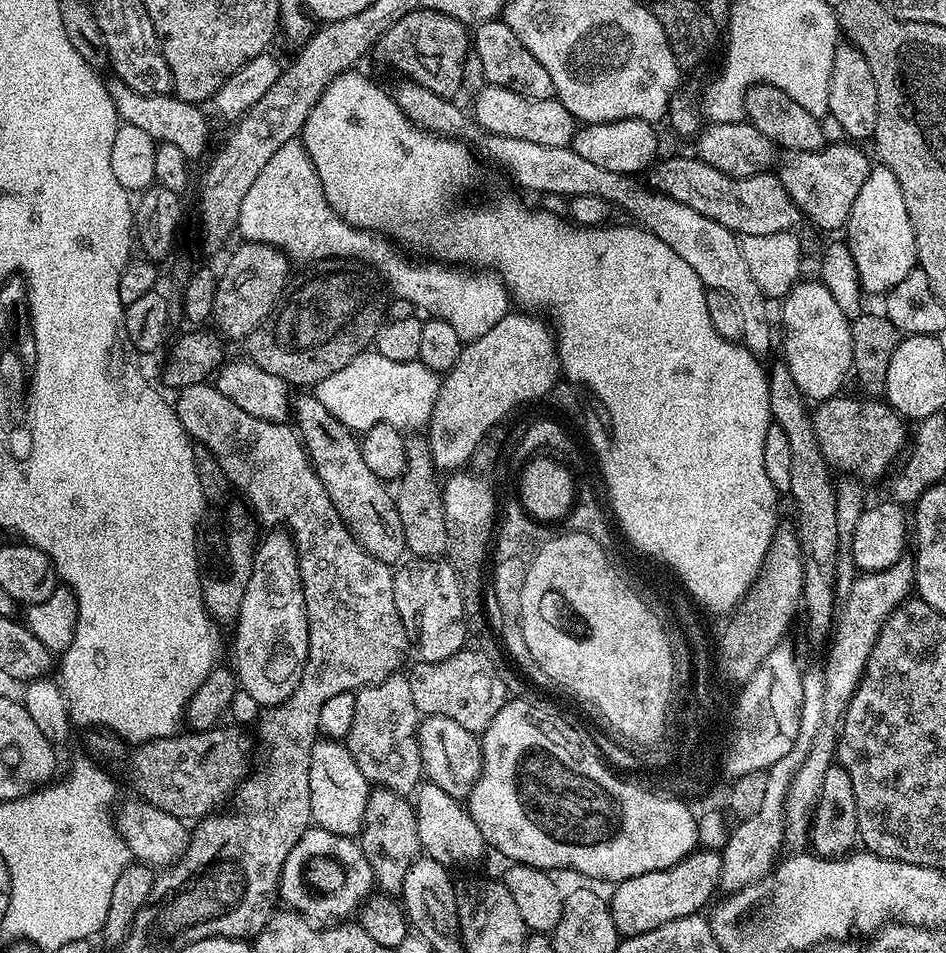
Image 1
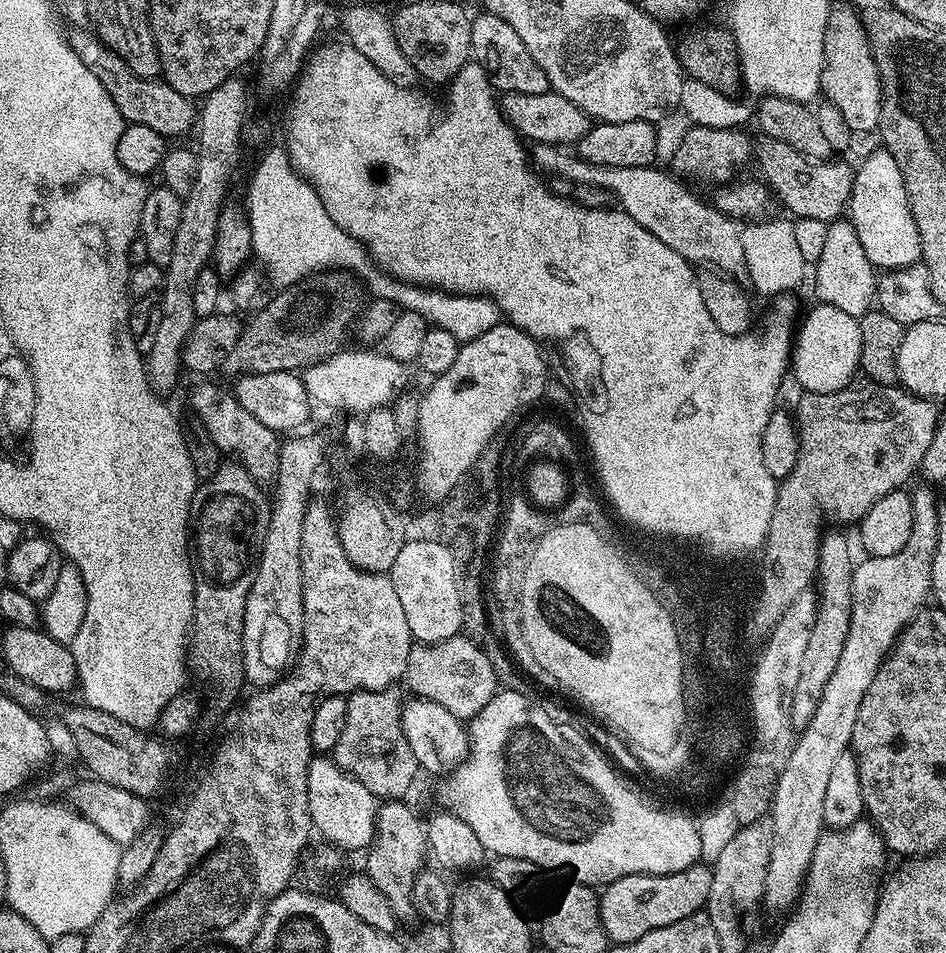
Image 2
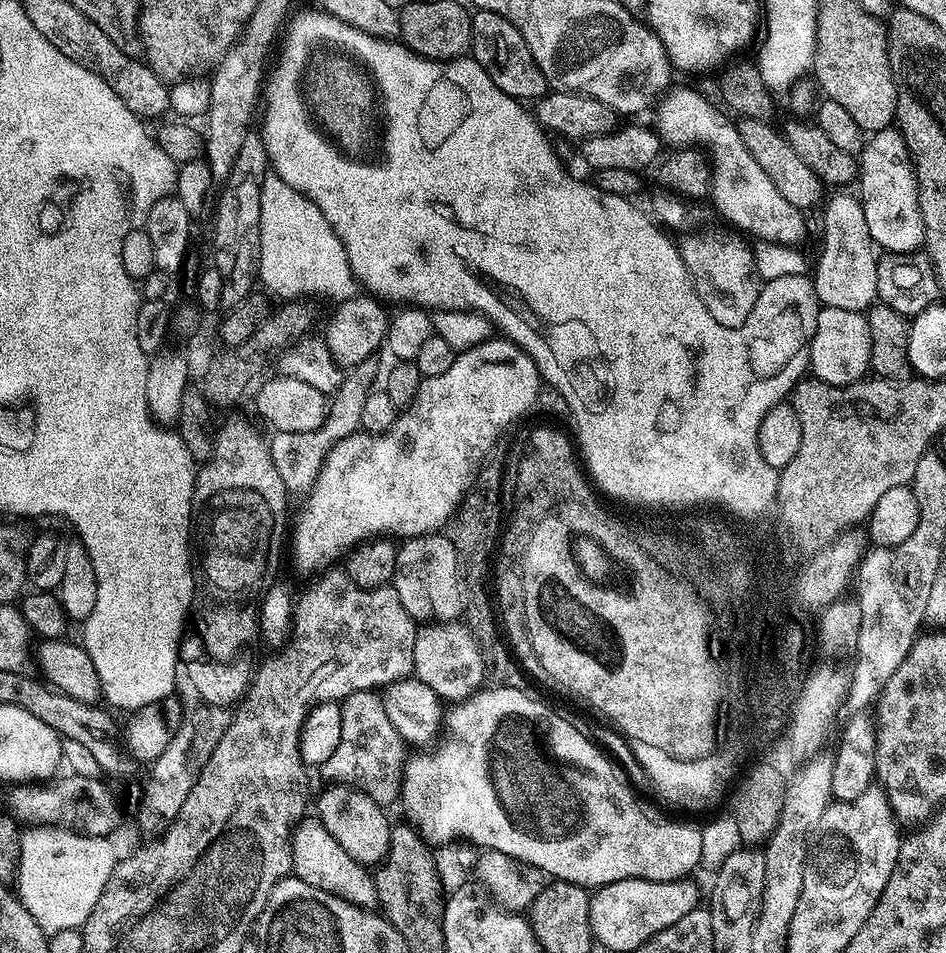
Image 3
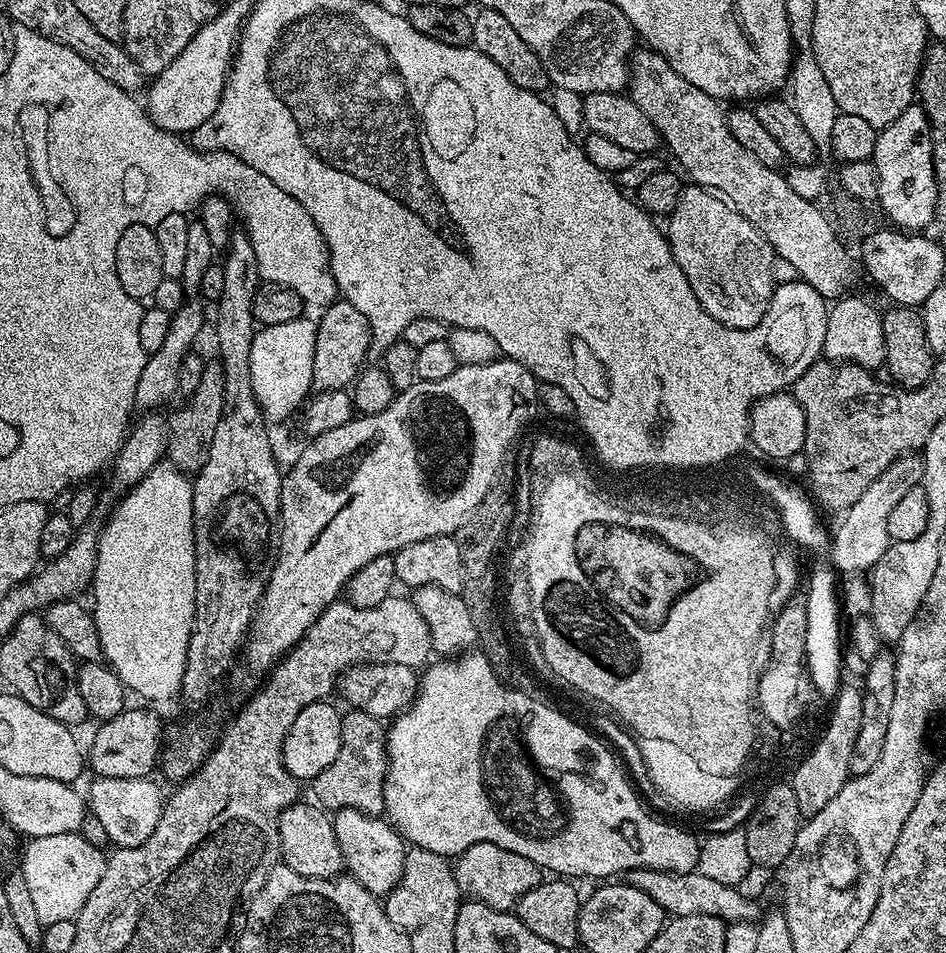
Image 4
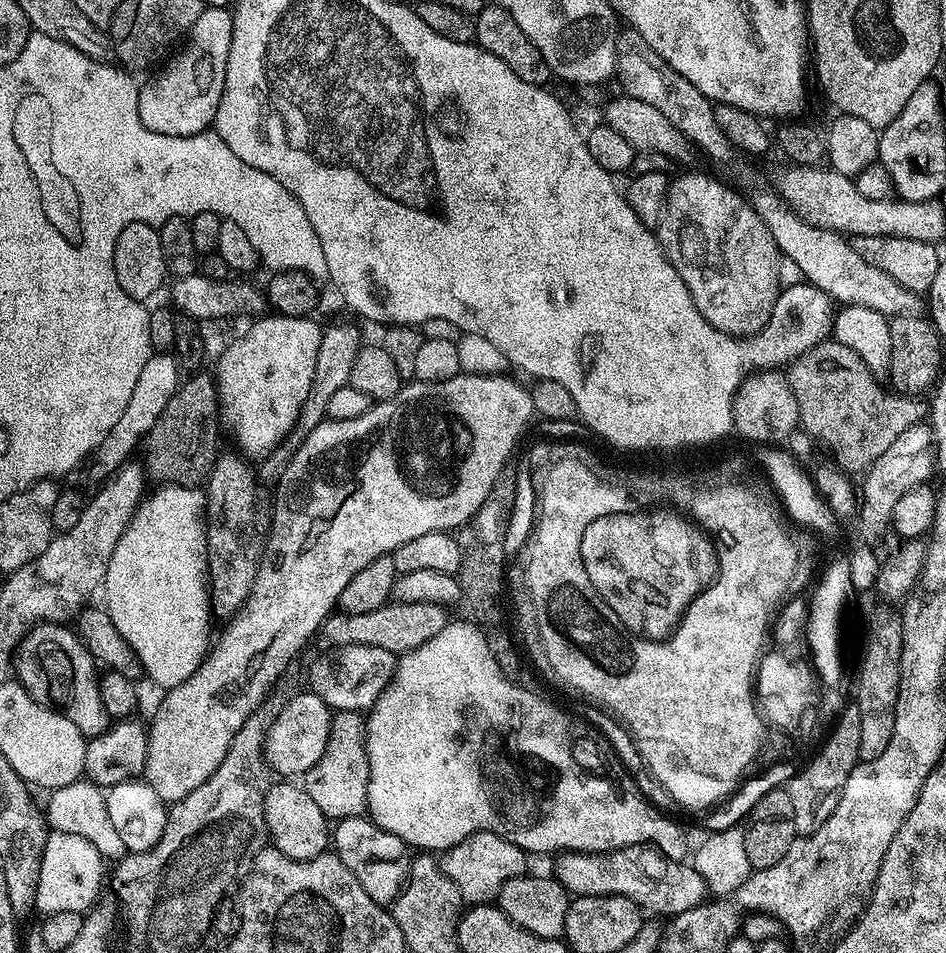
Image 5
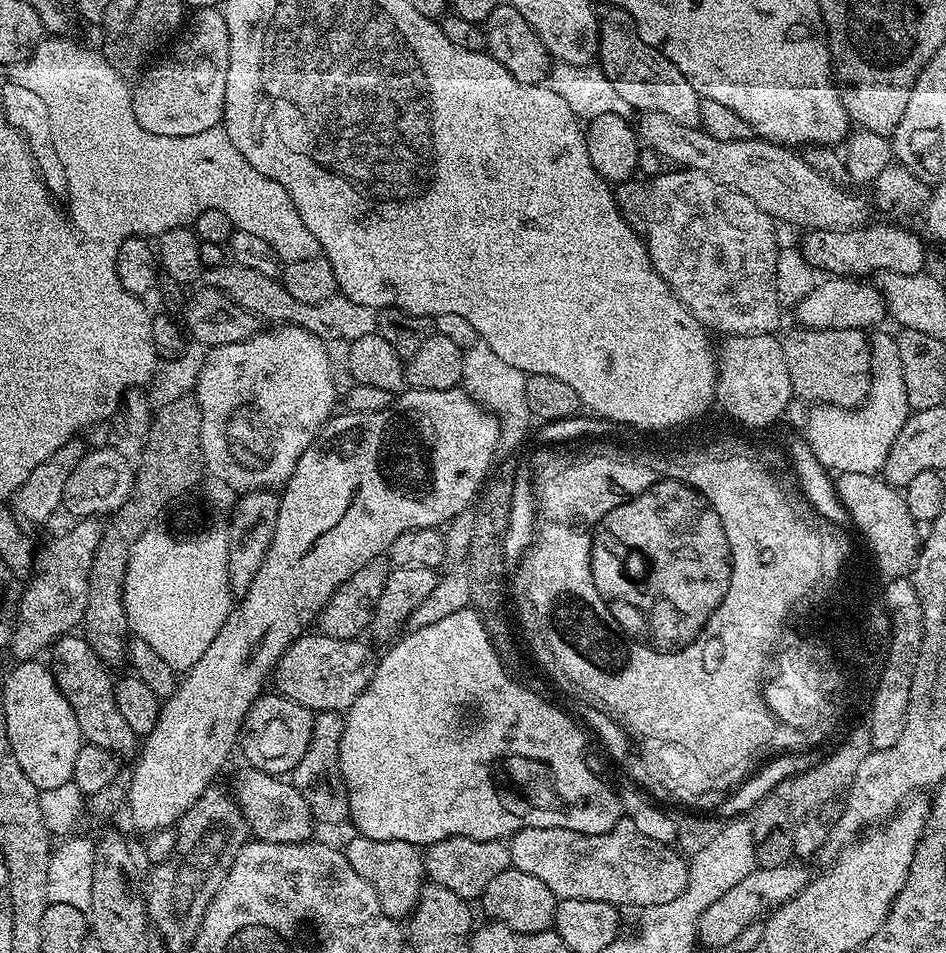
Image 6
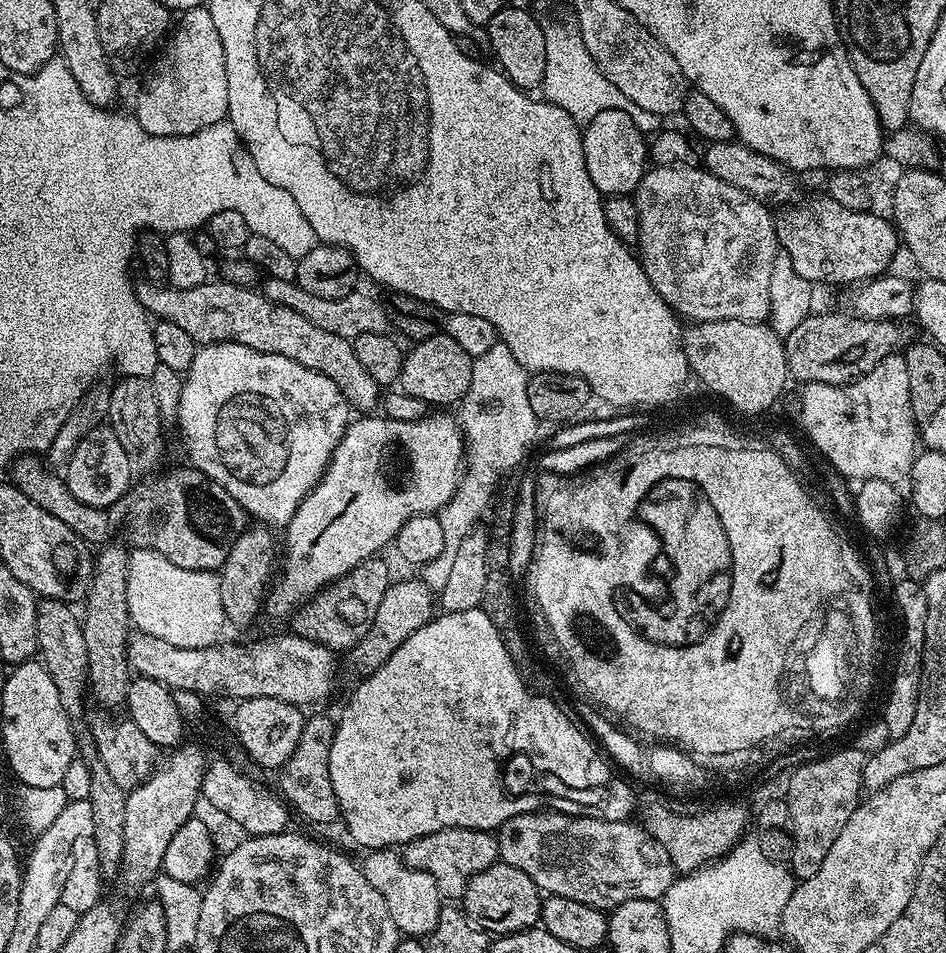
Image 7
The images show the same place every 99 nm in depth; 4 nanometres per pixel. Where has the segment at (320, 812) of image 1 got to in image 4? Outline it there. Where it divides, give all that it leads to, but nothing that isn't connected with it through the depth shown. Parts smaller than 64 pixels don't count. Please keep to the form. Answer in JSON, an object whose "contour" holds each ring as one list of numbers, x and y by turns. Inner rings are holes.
{"contour":[[337,808,331,817,334,835,341,847,341,858,347,875,365,888,371,896,383,898,402,876,406,841,387,819,367,816,353,808]]}

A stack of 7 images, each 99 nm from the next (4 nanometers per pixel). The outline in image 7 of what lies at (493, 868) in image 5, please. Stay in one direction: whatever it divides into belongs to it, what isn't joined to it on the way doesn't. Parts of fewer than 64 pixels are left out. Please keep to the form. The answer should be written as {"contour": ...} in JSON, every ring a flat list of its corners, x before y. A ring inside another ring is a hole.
{"contour":[[447,828,434,834,426,834,422,838,414,838,403,845,402,855,406,866,414,870,422,870,438,882,441,897,463,897,466,886,474,874,486,870,491,864,500,860,498,842,492,832,483,832,473,828]]}

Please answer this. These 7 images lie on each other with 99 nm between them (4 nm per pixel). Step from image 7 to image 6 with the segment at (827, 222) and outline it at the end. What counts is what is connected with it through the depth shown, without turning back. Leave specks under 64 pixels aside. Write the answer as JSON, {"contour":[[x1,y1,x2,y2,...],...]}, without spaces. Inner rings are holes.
{"contour":[[869,222,855,230,809,231,802,243,806,262,810,262,810,266,821,273,836,278,864,278,867,272,921,275,925,271,923,242,914,233,899,228,896,225,899,223,884,223,888,224]]}

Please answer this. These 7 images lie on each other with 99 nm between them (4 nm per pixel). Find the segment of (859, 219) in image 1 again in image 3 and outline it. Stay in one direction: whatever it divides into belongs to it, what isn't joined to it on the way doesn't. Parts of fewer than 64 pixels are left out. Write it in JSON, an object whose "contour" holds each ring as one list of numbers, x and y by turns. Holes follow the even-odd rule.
{"contour":[[889,126,871,133,864,141,858,161,858,197,866,214,873,245,885,253,917,251,924,242,924,223,916,170,912,167,912,156,899,127]]}

